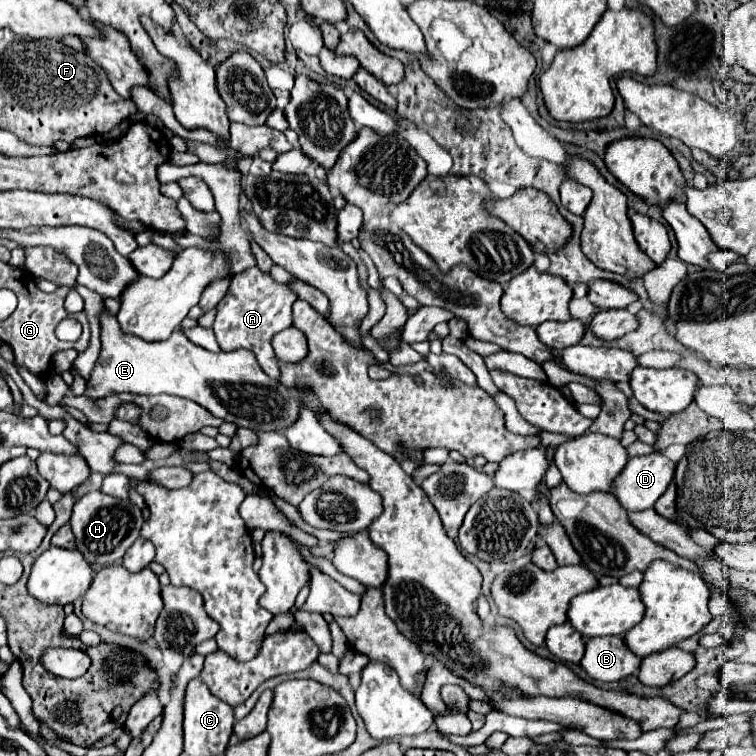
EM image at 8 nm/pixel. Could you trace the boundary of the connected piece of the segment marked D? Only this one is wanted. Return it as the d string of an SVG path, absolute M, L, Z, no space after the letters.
M661 452L629 458L627 466L611 484L611 492L627 512L653 508L667 490L675 472L675 464Z

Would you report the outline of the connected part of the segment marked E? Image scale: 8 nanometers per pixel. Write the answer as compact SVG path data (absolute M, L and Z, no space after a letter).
M101 316L101 356L87 382L85 396L103 398L115 392L173 394L195 400L215 416L251 430L285 432L299 416L299 392L271 380L247 350L209 352L195 346L181 330L163 342L145 342L119 330L113 316Z

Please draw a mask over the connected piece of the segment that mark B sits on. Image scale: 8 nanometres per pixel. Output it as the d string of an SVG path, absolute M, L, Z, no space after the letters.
M619 636L589 638L581 668L599 682L619 682L639 670L641 658L635 656Z

